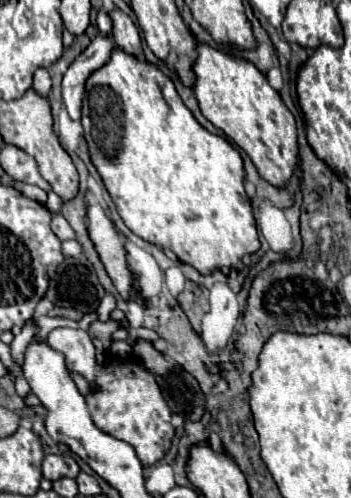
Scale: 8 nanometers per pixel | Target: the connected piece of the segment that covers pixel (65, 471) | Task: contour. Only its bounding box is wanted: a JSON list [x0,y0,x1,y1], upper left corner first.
[42,454,80,482]

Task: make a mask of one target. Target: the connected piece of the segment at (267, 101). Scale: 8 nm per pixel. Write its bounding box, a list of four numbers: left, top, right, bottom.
[192,42,298,186]

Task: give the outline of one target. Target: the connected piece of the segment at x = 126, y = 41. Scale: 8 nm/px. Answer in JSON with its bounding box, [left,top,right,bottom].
[108,8,144,60]

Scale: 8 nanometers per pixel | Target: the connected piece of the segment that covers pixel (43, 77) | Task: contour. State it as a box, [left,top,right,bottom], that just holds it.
[34,68,50,96]

